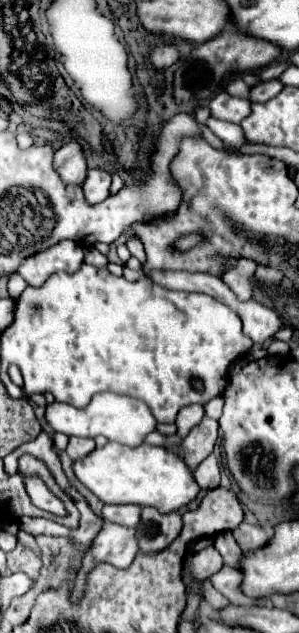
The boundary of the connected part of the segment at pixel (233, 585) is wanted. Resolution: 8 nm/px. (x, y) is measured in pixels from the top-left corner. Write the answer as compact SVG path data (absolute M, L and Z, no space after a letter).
M222 566L216 574L212 574L210 576L210 582L214 584L214 588L218 590L218 592L222 592L232 604L242 604L242 606L246 606L246 604L268 604L268 600L250 600L250 598L246 598L242 592L240 592L240 574L238 574L238 570L234 570L234 568L230 568L230 566Z

